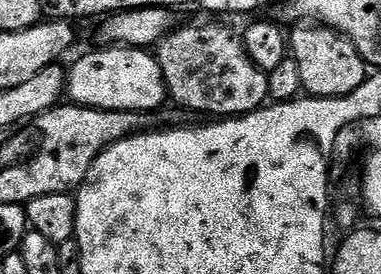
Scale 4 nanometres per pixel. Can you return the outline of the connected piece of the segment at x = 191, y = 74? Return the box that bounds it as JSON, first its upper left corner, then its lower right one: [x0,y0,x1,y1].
[154,24,269,118]

